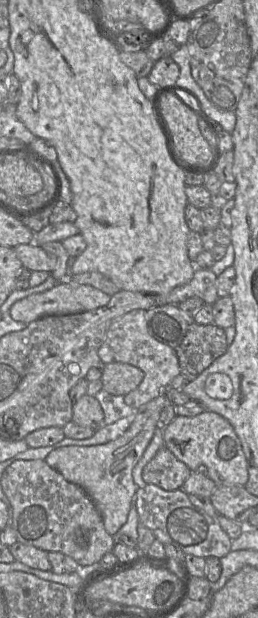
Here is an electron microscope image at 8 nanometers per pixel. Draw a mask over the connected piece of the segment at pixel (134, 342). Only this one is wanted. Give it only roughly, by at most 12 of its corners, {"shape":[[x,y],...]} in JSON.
{"shape":[[146,311],[113,320],[98,350],[105,364],[143,371],[124,396],[135,410],[180,374],[175,349],[149,333]]}

